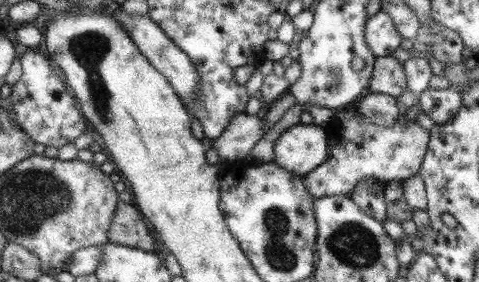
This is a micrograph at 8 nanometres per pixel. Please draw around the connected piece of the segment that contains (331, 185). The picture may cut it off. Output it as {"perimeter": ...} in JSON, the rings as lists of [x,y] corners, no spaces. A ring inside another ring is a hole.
{"perimeter":[[[350,109],[340,116],[333,117],[328,131],[331,136],[331,155],[328,156],[328,161],[301,177],[307,192],[315,199],[324,196],[350,197],[352,188],[355,188],[360,180],[388,184],[390,181],[400,182],[414,177],[427,150],[428,132],[414,120],[410,121],[410,125],[405,123],[401,126],[395,122],[386,128],[363,122],[359,114]]]}

